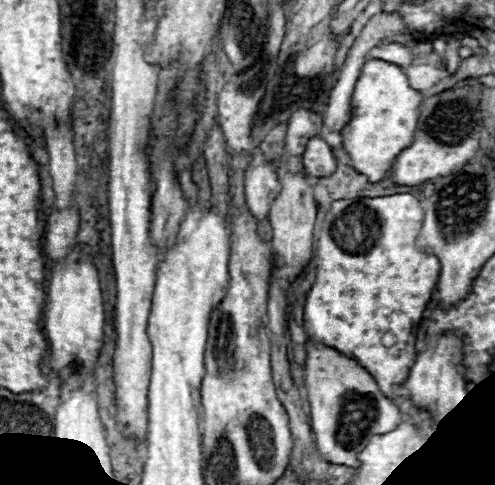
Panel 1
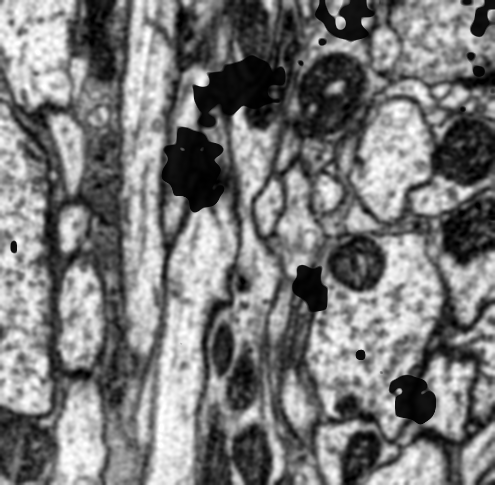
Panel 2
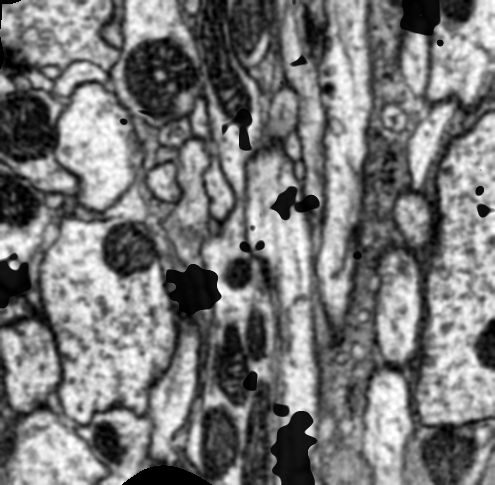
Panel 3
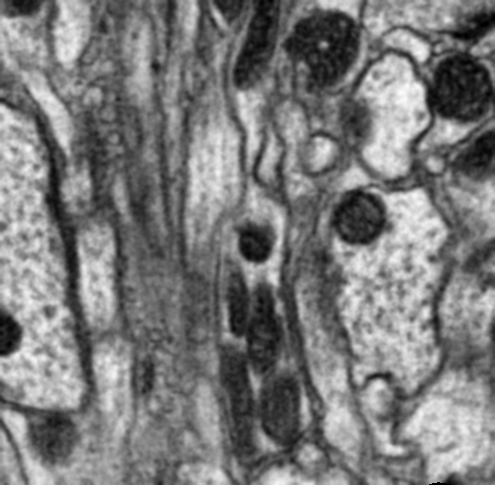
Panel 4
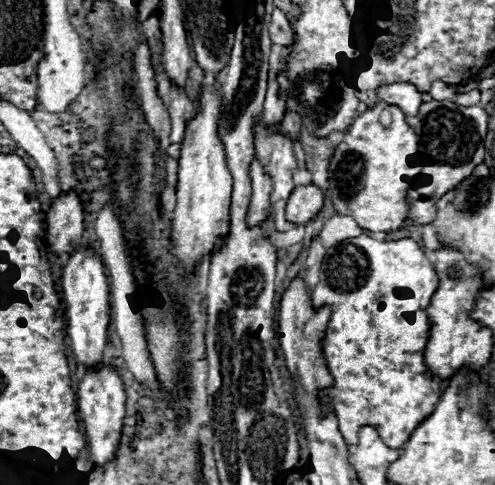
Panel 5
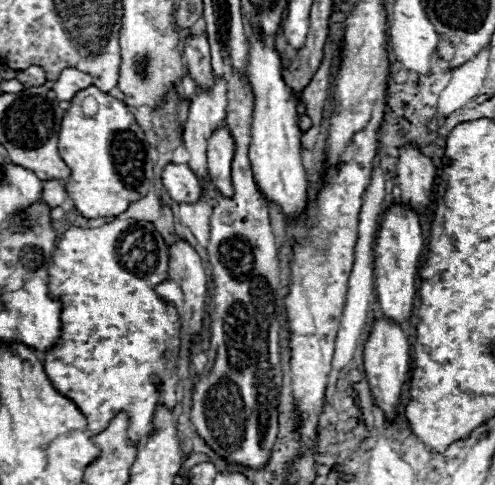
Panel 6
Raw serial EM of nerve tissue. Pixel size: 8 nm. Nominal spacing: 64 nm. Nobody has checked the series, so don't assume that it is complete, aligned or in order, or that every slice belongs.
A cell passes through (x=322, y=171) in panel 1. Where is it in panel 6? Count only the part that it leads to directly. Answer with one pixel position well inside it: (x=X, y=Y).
(x=182, y=185)

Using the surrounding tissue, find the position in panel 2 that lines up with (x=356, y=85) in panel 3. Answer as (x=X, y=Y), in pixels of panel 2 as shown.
(x=138, y=83)

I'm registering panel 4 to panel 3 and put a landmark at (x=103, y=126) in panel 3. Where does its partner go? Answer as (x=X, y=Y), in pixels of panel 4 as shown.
(x=383, y=94)

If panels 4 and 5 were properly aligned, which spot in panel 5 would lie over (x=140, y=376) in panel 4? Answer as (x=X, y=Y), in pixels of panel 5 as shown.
(x=130, y=426)

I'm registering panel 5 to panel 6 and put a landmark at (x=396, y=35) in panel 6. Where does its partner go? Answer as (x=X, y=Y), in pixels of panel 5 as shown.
(x=76, y=66)

